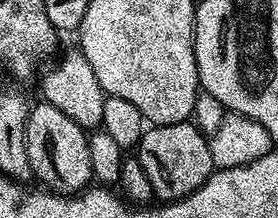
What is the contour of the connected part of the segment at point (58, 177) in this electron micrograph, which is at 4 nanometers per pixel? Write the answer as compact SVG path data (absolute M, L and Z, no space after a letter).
M38 101L31 106L27 119L27 151L31 173L43 188L60 195L77 195L91 186L94 174L88 158L88 135L72 117L60 113L56 105Z

